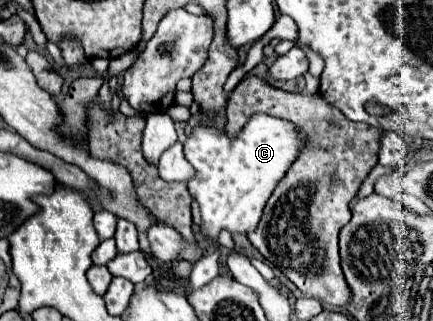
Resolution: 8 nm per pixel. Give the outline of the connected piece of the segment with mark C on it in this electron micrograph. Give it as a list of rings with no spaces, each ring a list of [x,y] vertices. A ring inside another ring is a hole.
[[[255,113],[237,139],[229,139],[215,127],[195,127],[183,147],[187,161],[197,171],[187,189],[201,207],[201,233],[217,239],[221,229],[243,235],[255,229],[263,203],[267,203],[271,191],[287,173],[303,143],[305,135],[295,125],[263,113]]]

